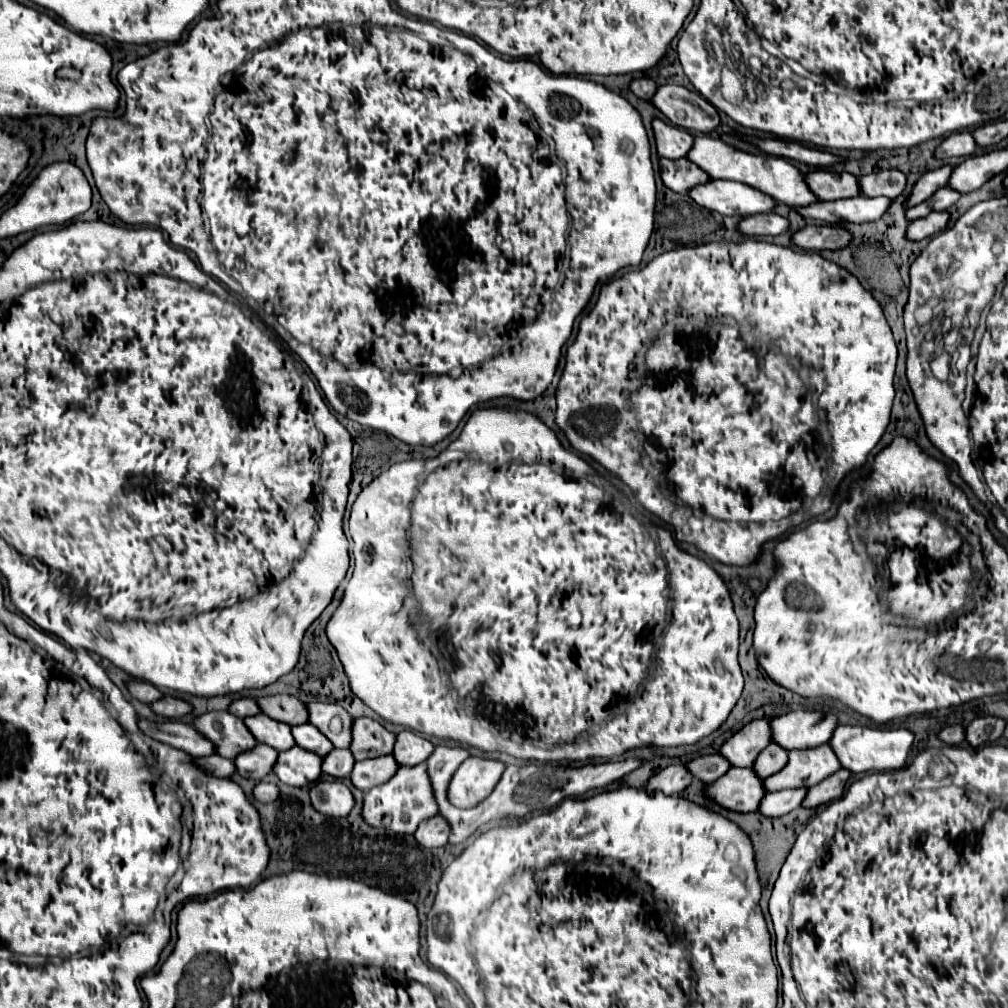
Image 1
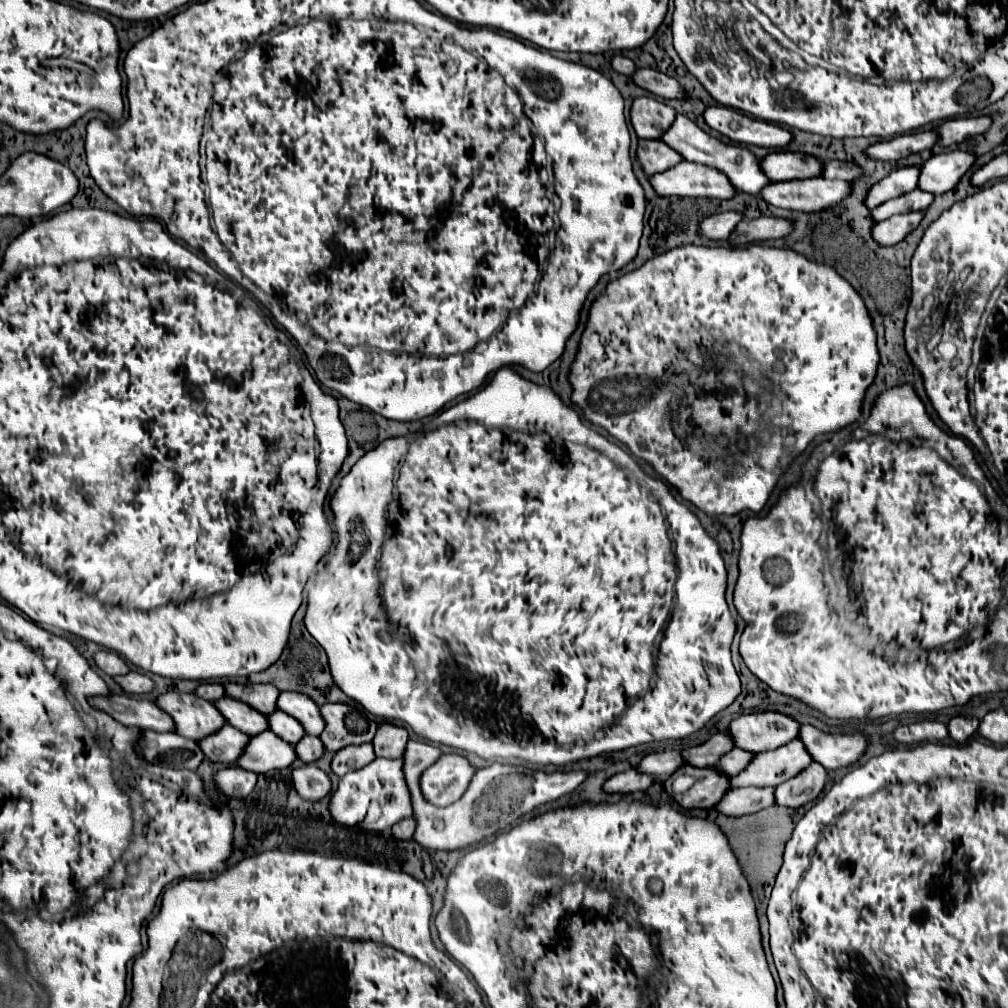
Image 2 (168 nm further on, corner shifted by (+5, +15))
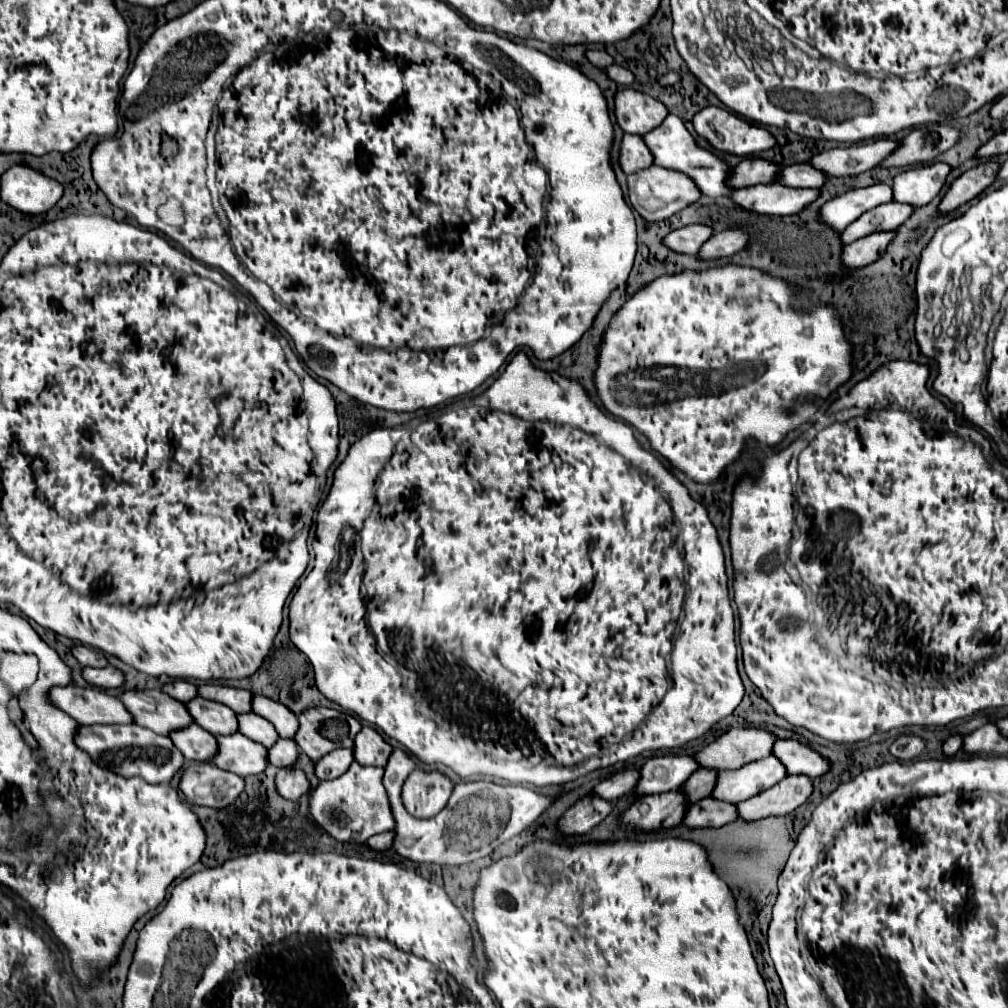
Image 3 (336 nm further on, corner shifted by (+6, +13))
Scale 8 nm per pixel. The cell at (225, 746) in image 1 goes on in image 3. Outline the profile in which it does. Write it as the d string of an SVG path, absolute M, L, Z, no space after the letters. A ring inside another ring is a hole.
M126 690L118 698L130 710L134 724L162 736L194 722L182 702L160 690Z

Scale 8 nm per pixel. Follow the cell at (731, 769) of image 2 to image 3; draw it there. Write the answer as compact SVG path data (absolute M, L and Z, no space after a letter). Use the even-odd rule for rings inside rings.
M696 770L694 774L690 774L688 782L684 782L684 786L680 786L680 790L684 790L684 794L688 794L688 802L696 804L700 798L706 798L716 782L716 772L714 770Z

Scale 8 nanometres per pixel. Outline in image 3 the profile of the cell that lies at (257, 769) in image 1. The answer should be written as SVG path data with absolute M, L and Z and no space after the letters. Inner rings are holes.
M196 724L184 730L174 730L172 734L168 734L168 738L172 738L172 742L184 754L186 760L210 762L208 758L216 754L216 738Z

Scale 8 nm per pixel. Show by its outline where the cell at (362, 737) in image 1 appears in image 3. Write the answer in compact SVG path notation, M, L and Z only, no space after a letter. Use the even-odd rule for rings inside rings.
M308 708L298 716L300 730L294 742L310 760L320 760L336 748L352 748L360 732L360 722L342 710Z

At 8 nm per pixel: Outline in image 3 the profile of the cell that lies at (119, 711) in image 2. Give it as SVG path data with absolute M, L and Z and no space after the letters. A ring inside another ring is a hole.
M54 686L48 700L78 724L132 724L130 712L116 696L94 688Z

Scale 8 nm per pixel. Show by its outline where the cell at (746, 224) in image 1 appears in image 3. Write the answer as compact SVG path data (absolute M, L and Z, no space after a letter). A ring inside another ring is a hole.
M692 224L692 226L684 226L678 230L672 230L668 236L662 238L662 244L676 252L676 254L698 254L698 248L712 236L712 228L710 226L702 226L702 224Z

